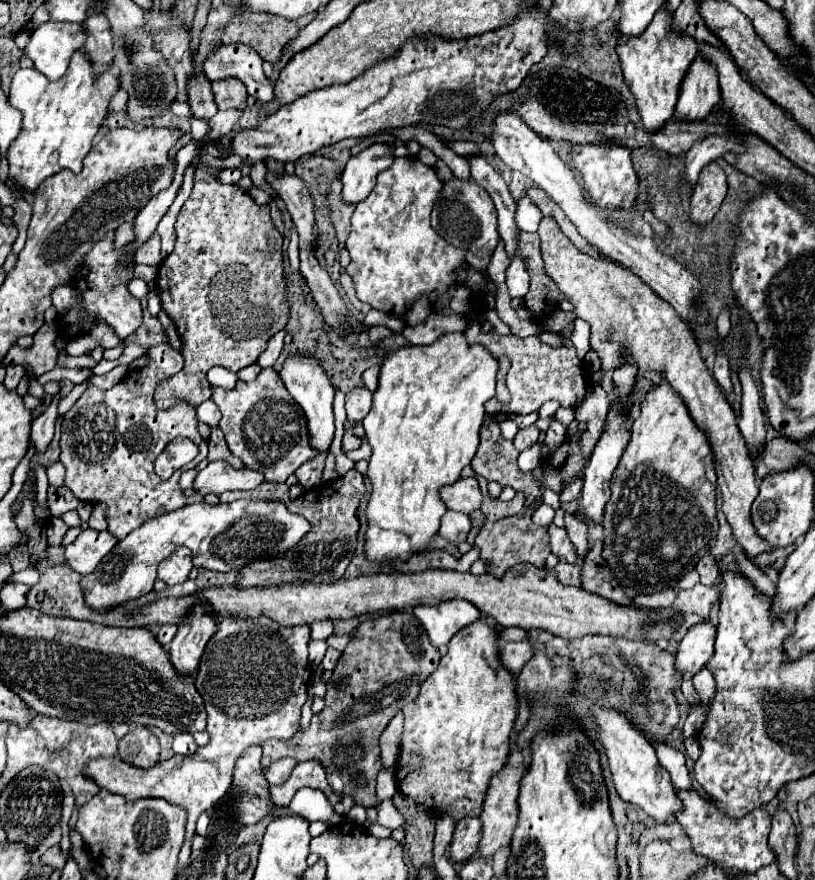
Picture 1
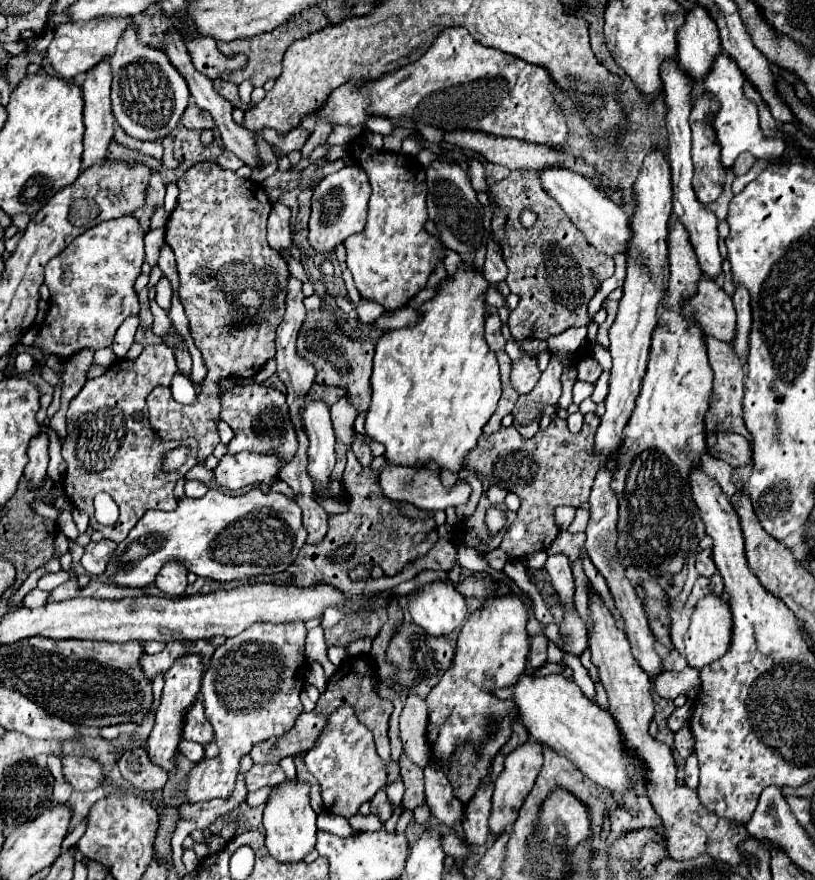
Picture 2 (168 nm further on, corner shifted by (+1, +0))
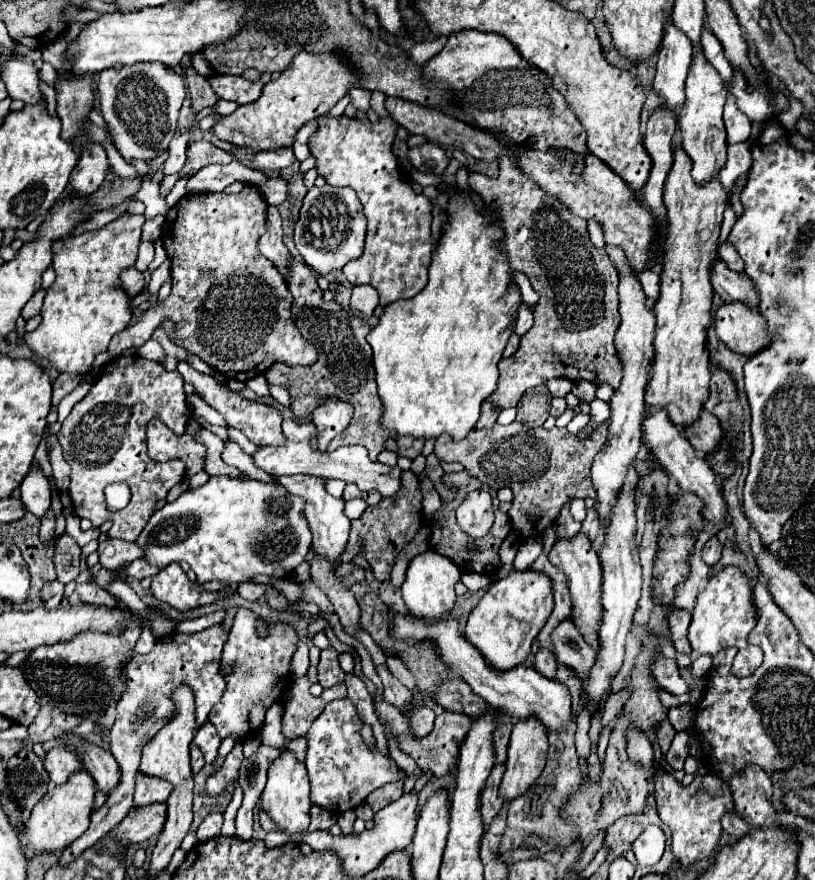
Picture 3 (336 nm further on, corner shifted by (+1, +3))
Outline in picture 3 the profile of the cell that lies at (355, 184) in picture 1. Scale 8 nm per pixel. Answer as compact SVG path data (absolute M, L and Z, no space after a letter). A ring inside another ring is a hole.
M326 184L322 188L314 186L308 190L300 210L300 220L294 226L294 244L310 268L314 268L318 274L342 268L348 260L362 254L364 238L366 218L352 188Z

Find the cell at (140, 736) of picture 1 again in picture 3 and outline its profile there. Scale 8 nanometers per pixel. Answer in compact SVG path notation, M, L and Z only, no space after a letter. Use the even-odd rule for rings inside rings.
M142 772L136 774L136 792L134 792L134 806L148 806L154 802L166 802L172 792L172 786L154 776L144 776Z

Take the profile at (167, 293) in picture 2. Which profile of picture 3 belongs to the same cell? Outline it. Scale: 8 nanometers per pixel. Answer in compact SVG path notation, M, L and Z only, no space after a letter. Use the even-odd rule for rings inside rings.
M178 362L176 370L182 374L182 378L184 378L186 384L192 384L194 386L196 394L202 396L202 400L206 404L210 404L214 410L218 410L224 416L224 420L228 422L228 426L240 430L250 442L254 442L258 446L264 446L264 444L268 444L268 446L282 446L286 442L284 440L284 434L282 434L282 428L280 428L282 426L282 414L274 406L264 404L264 402L242 398L240 394L232 392L228 386L216 382L214 376L202 374L202 372L194 370L192 366L188 366L186 362Z

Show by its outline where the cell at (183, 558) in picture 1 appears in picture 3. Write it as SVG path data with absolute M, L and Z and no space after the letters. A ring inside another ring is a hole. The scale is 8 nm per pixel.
M172 562L164 570L160 570L156 576L152 576L150 590L158 600L168 602L172 608L180 612L214 602L218 598L214 592L206 592L202 586L192 584L186 572L176 562Z

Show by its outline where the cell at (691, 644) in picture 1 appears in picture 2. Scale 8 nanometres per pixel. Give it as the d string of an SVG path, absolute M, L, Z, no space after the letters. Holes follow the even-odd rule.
M708 593L696 603L690 627L684 635L688 665L694 669L702 669L704 665L720 659L730 649L730 639L732 639L732 613L728 613L728 605L724 605L724 599L720 595Z

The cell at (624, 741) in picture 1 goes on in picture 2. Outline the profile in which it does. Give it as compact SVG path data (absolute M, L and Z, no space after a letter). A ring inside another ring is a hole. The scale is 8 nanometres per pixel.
M522 675L514 687L498 689L494 695L504 701L514 701L518 717L528 729L528 735L568 757L594 783L610 791L624 791L628 789L630 781L640 787L644 767L622 751L622 737L616 721L608 711L602 711L596 703L590 703L574 681L562 675Z

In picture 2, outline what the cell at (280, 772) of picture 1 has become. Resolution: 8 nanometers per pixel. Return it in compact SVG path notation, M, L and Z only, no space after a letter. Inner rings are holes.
M266 763L266 765L252 765L250 771L244 773L246 789L248 791L258 791L262 787L276 787L286 781L286 775L280 765Z

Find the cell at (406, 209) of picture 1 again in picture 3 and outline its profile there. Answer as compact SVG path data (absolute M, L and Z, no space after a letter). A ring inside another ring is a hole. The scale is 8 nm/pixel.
M320 116L318 118L318 132L310 138L310 152L316 156L316 168L318 174L326 178L328 184L332 186L350 186L364 208L364 216L368 218L368 236L364 244L364 252L360 258L350 260L342 272L350 284L370 284L378 290L380 294L380 304L388 306L396 300L412 298L416 296L424 286L428 278L428 268L432 262L432 234L430 234L430 224L432 224L432 214L430 214L430 200L426 196L418 196L412 190L410 176L406 176L392 154L392 142L396 134L396 122L380 118L380 122L362 122L358 118L328 118Z

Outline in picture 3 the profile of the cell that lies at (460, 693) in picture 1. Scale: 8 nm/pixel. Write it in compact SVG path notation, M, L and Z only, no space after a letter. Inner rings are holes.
M512 570L506 578L496 580L470 612L464 636L484 656L484 660L498 672L520 666L530 650L532 642L542 630L546 618L552 612L552 586L550 580L534 570Z

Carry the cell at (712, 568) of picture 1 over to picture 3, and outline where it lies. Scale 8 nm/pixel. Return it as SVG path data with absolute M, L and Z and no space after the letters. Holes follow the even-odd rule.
M712 536L704 548L702 548L702 560L708 564L708 566L714 566L718 560L720 560L720 554L722 554L722 544L716 536Z

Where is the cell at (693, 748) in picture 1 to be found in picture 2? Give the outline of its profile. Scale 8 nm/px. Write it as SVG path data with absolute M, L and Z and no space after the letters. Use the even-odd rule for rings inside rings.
M694 753L686 759L686 785L690 785L692 789L696 789L698 785L698 761Z

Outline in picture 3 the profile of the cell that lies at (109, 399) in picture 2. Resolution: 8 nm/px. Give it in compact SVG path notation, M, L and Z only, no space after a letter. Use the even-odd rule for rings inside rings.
M118 356L108 366L104 366L100 378L92 384L90 392L72 408L68 418L62 422L62 428L58 432L60 444L64 448L64 458L72 466L72 476L70 476L70 498L74 512L80 518L88 518L94 528L100 528L106 520L112 520L114 526L110 528L110 538L122 538L126 542L134 542L142 528L146 526L146 520L152 516L154 506L160 500L166 500L168 490L184 480L186 466L182 460L168 460L164 464L152 460L146 452L146 440L144 440L144 428L152 418L160 418L172 430L172 424L185 424L185 420L191 417L190 408L184 398L184 380L178 372L168 372L160 362L152 362L140 356ZM114 482L126 482L132 500L128 502L126 508L118 512L110 512L106 508L106 498L104 498L104 488Z

